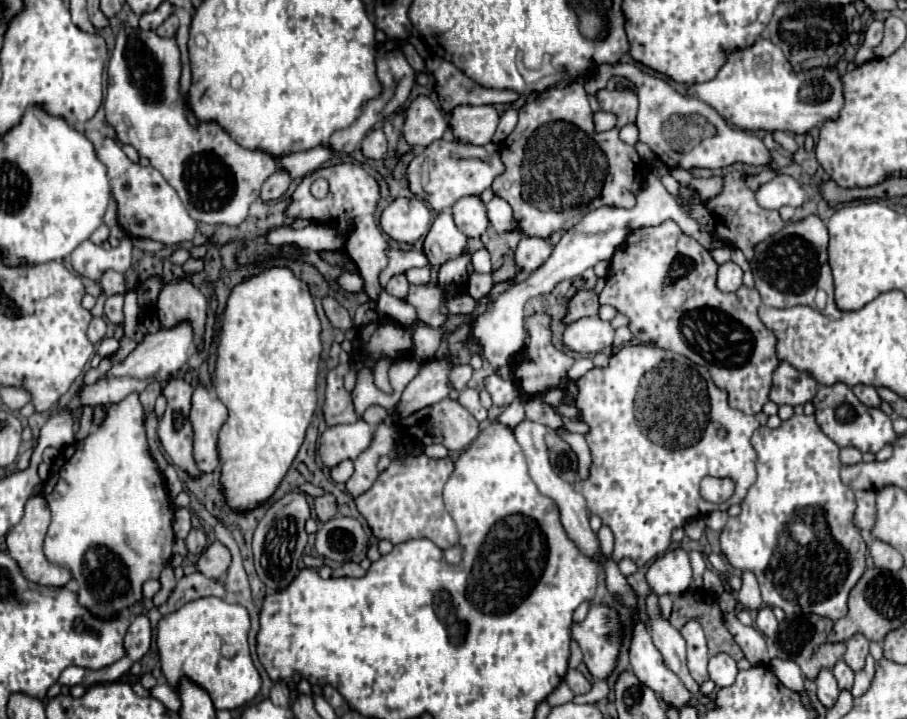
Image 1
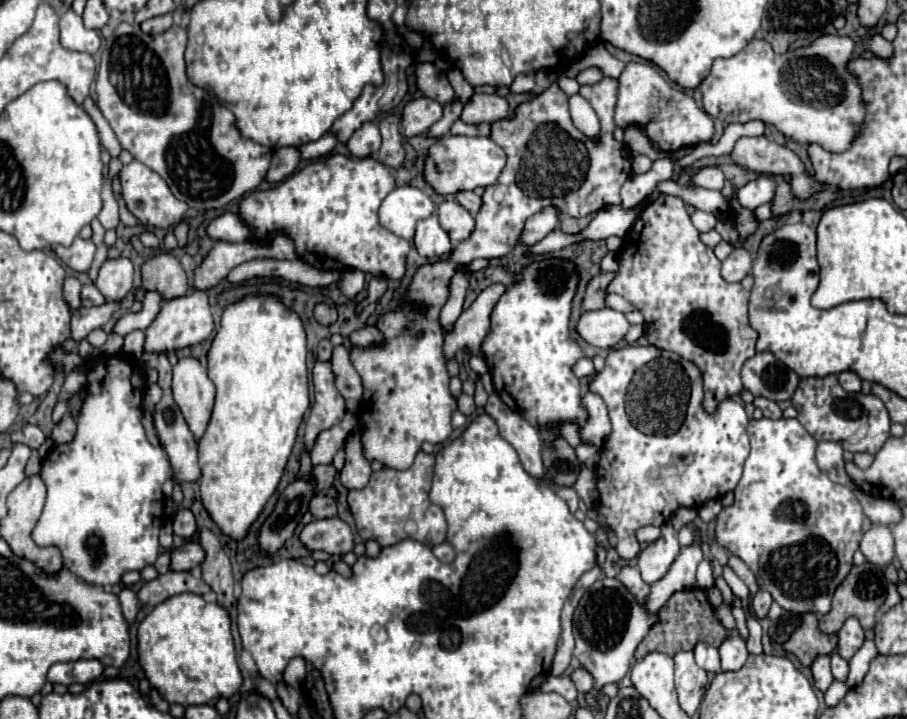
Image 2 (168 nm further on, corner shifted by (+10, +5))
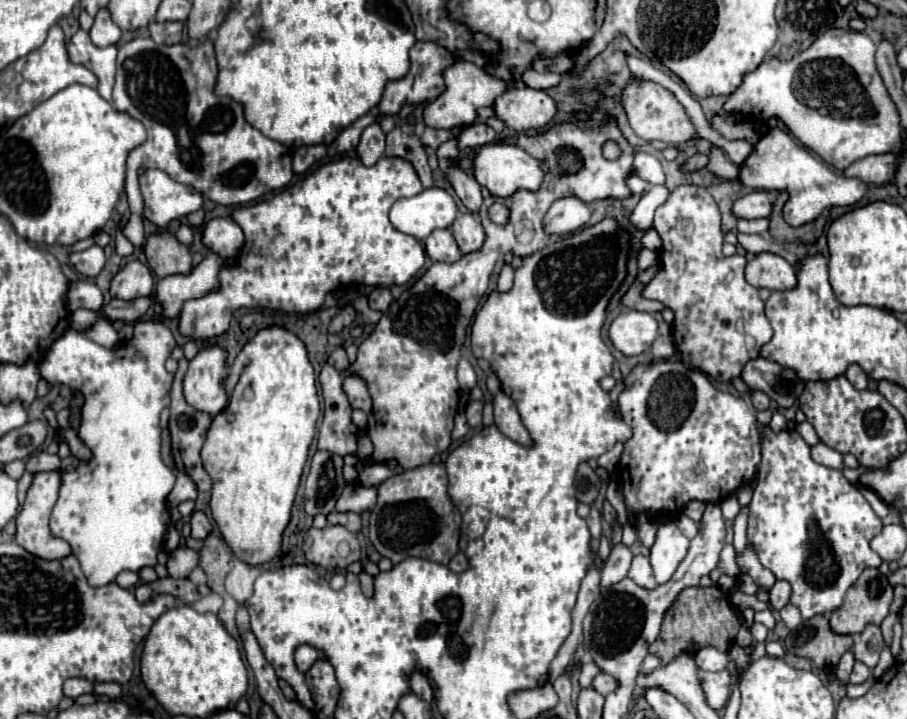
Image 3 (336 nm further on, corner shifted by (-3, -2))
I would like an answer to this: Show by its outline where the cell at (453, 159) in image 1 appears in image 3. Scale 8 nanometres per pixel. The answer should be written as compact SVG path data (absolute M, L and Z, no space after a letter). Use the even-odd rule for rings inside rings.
M485 144L485 146L481 146L477 150L473 170L475 170L477 182L481 186L485 186L493 196L501 196L501 198L507 198L517 190L535 192L537 188L541 188L543 178L545 178L541 162L515 144Z

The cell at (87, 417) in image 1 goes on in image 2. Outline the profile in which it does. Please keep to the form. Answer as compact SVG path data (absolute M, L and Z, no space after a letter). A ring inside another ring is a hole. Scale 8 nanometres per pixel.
M66 413L64 419L54 427L50 437L52 437L54 443L68 443L68 441L74 439L74 433L76 433L76 421L70 413Z

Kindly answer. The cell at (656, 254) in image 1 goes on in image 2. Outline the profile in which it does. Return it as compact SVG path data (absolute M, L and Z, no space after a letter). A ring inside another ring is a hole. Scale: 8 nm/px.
M662 195L660 199L648 203L648 205L640 211L640 215L638 215L638 219L634 221L630 233L624 237L624 243L622 243L618 255L616 255L616 257L618 257L618 271L616 271L614 279L612 279L610 285L608 285L608 293L622 295L628 303L632 303L632 305L636 307L636 311L640 311L640 313L644 315L646 339L648 339L650 345L660 347L660 349L666 349L666 351L672 351L672 353L678 353L680 357L684 357L684 359L696 363L696 367L700 369L702 379L704 379L704 405L718 405L720 401L724 401L724 399L728 399L728 397L734 397L734 395L740 395L740 393L742 393L744 385L742 385L740 369L742 369L744 361L748 361L750 357L756 355L758 333L756 333L756 331L750 327L750 323L748 323L748 309L746 309L746 305L748 305L750 293L748 293L740 283L726 283L726 281L720 277L720 261L718 261L716 255L712 253L712 249L706 247L706 245L700 241L698 235L700 235L700 233L698 233L698 229L692 225L690 215L686 213L686 203L684 203L682 199L672 197L672 195Z

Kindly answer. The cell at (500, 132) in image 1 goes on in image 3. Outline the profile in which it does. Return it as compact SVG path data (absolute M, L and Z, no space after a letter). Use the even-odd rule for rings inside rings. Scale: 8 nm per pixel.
M477 122L461 134L459 146L461 148L477 148L477 146L483 146L483 144L491 144L495 140L495 136L497 134L491 126L483 124L483 122Z

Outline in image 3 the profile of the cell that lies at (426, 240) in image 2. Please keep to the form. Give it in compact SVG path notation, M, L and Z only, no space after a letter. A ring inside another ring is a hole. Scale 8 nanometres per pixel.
M433 230L425 240L425 252L433 262L457 262L463 256L451 230Z

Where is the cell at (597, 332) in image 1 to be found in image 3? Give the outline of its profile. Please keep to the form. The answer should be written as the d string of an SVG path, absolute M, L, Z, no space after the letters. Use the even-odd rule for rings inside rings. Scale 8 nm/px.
M625 310L613 320L609 328L609 338L625 356L637 356L651 348L653 340L657 338L657 326L659 324L653 314Z

